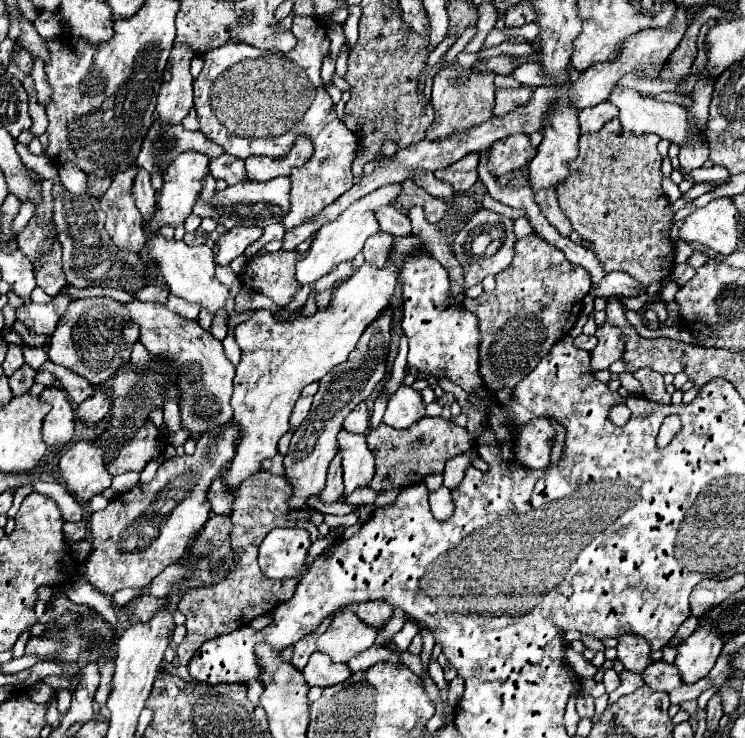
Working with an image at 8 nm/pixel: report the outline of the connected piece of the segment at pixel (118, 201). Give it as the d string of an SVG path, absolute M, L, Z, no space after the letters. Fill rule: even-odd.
M133 164L127 172L113 178L111 188L101 198L101 210L107 214L105 230L113 242L123 250L131 248L139 252L145 246L145 234L141 212L135 208L135 200L131 196L135 172L137 166Z

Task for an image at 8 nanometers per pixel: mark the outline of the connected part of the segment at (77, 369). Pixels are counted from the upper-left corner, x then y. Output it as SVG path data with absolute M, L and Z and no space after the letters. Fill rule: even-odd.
M107 296L73 300L61 316L57 330L49 338L47 354L51 362L73 370L75 374L87 378L93 386L101 386L129 364L135 336L139 336L139 326L131 322L127 304Z

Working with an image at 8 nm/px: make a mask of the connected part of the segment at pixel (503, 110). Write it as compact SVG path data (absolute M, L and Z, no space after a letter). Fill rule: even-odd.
M521 84L519 88L503 88L495 94L495 110L493 114L497 118L507 116L509 112L513 112L519 106L525 106L533 96L533 88L527 84Z

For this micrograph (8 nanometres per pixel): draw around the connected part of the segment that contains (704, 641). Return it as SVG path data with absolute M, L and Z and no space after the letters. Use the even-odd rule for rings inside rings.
M697 628L681 646L675 666L681 672L683 684L695 684L713 668L723 648L723 636L715 636L711 628Z

